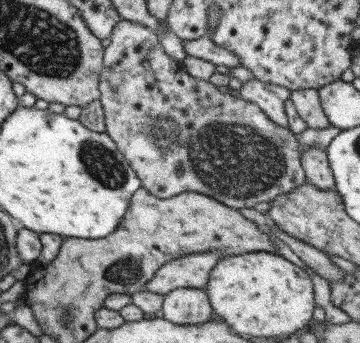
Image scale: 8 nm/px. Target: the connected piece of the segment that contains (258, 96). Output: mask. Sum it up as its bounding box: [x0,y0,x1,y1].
[238,79,289,128]

